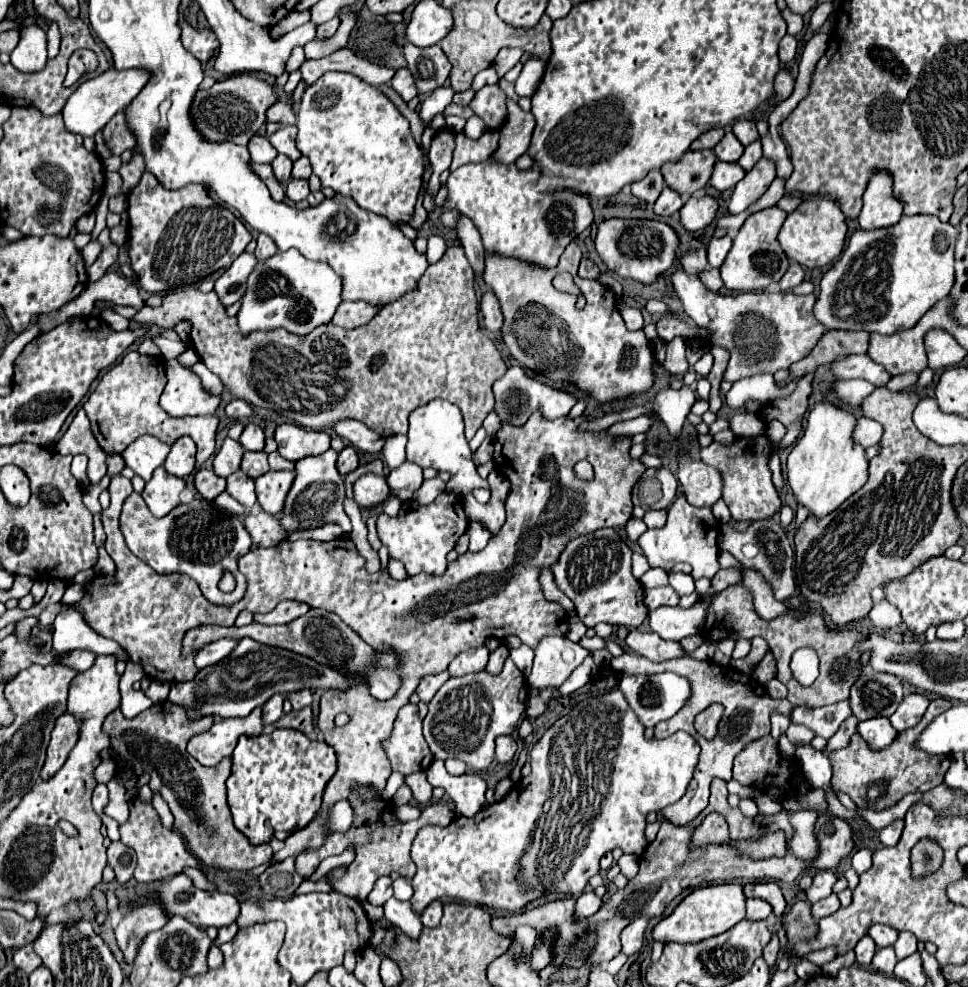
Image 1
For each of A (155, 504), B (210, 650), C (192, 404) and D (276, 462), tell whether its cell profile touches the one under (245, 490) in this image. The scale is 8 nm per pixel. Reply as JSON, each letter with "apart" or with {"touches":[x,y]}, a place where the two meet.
{"A":"apart","B":"apart","C":"apart","D":"apart"}

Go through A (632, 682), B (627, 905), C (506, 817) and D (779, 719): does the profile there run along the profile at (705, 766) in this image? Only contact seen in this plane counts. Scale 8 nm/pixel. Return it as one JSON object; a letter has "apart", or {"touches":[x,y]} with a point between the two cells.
{"A":{"touches":[663,672]},"B":{"touches":[702,811]},"C":{"touches":[694,763]},"D":{"touches":[771,720]}}

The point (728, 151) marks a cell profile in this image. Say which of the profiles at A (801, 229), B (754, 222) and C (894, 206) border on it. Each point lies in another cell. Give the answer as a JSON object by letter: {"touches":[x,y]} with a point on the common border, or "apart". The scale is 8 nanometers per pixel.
{"A":"apart","B":"apart","C":"apart"}

